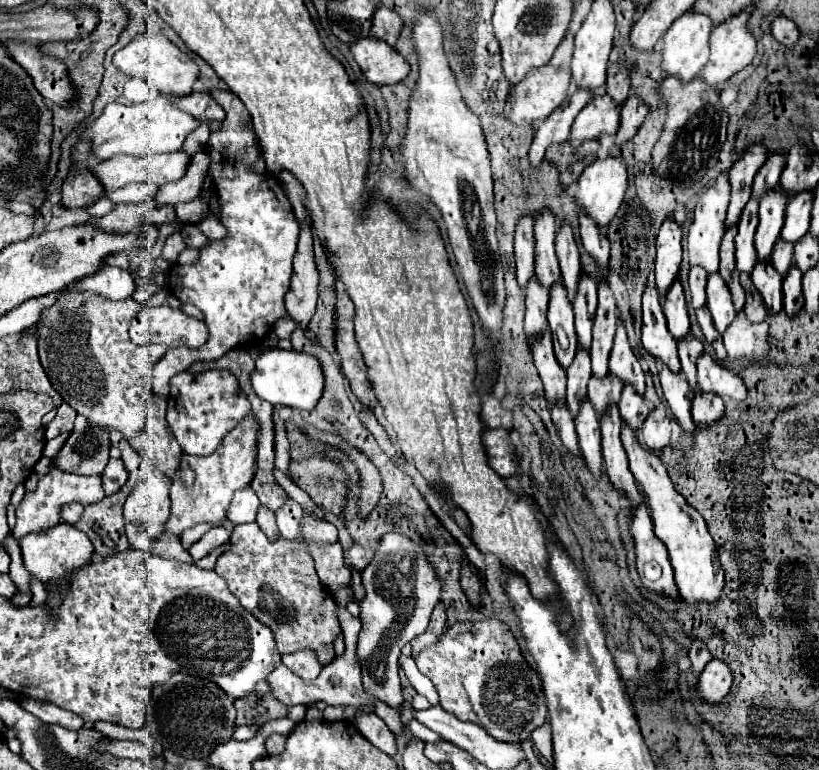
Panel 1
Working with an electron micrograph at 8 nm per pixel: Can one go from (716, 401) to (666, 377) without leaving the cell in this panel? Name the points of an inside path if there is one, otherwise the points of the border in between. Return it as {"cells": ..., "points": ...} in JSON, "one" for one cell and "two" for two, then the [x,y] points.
{"cells":"two","points":[[695,393],[694,401],[692,402],[691,407],[691,417],[693,418],[694,424],[697,426],[697,429]]}

